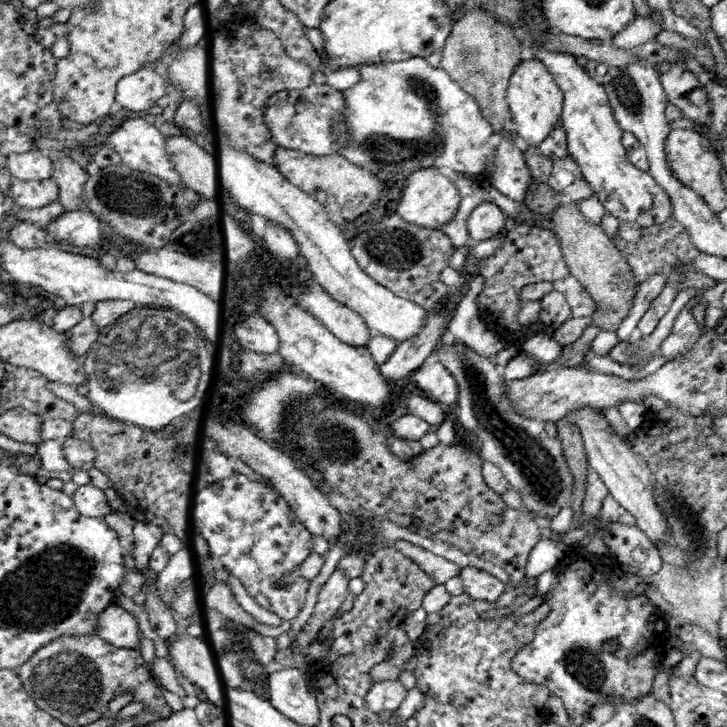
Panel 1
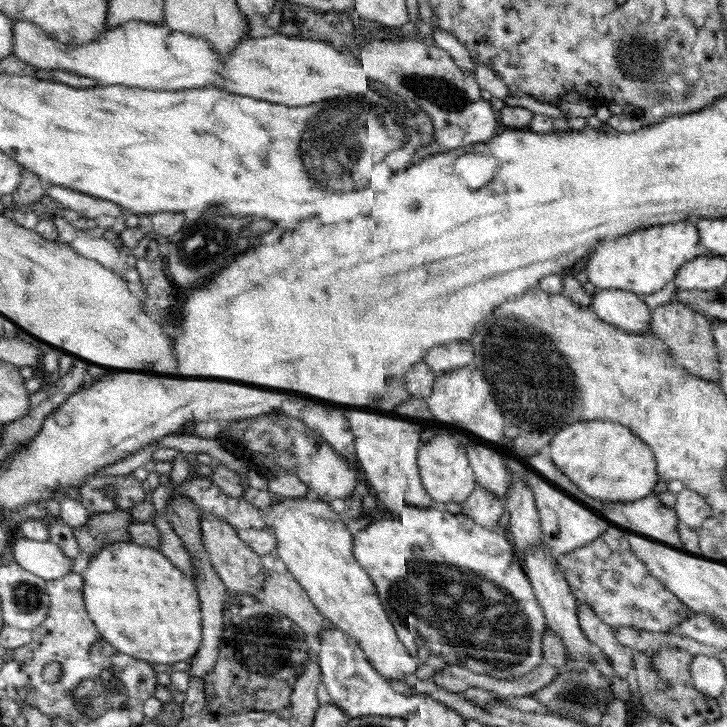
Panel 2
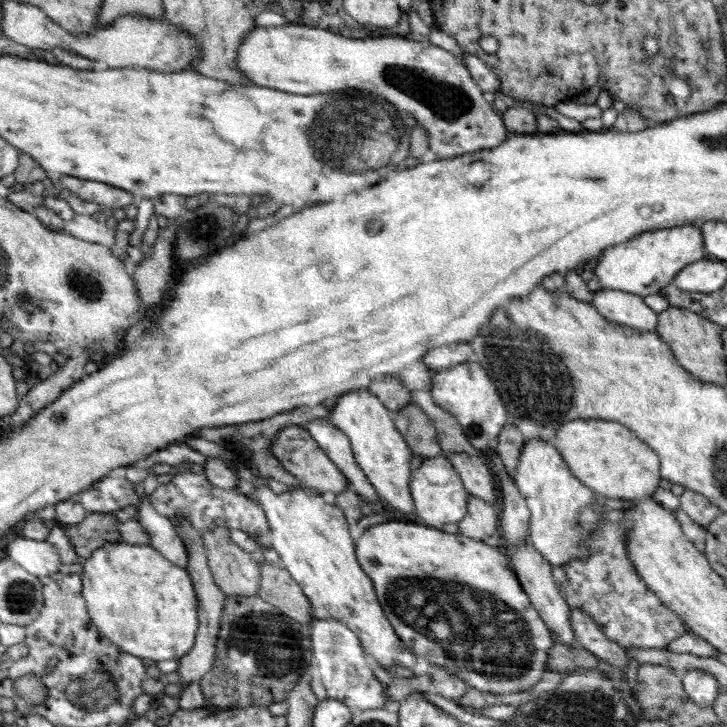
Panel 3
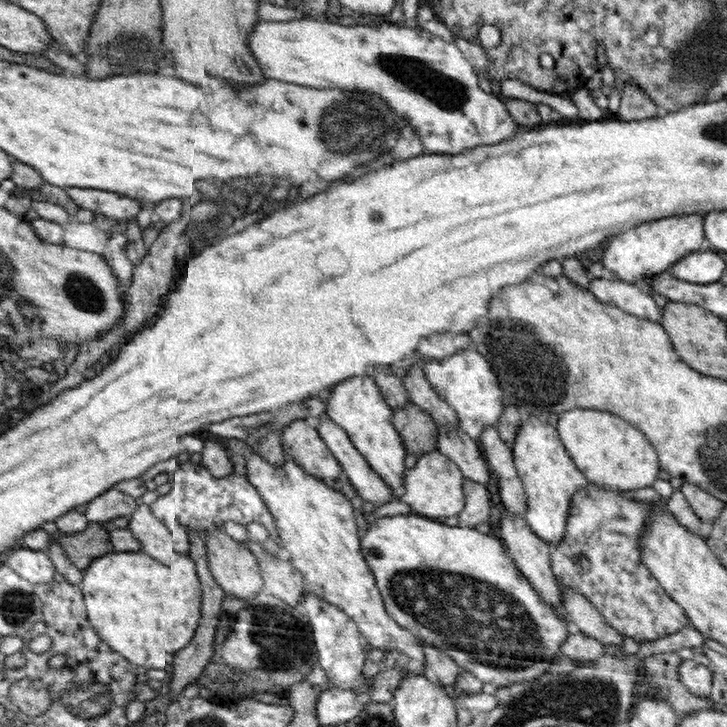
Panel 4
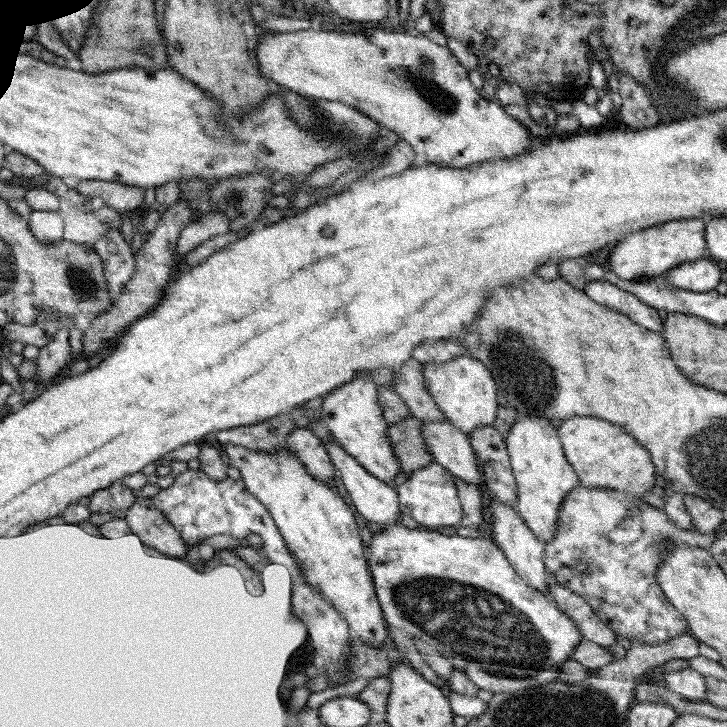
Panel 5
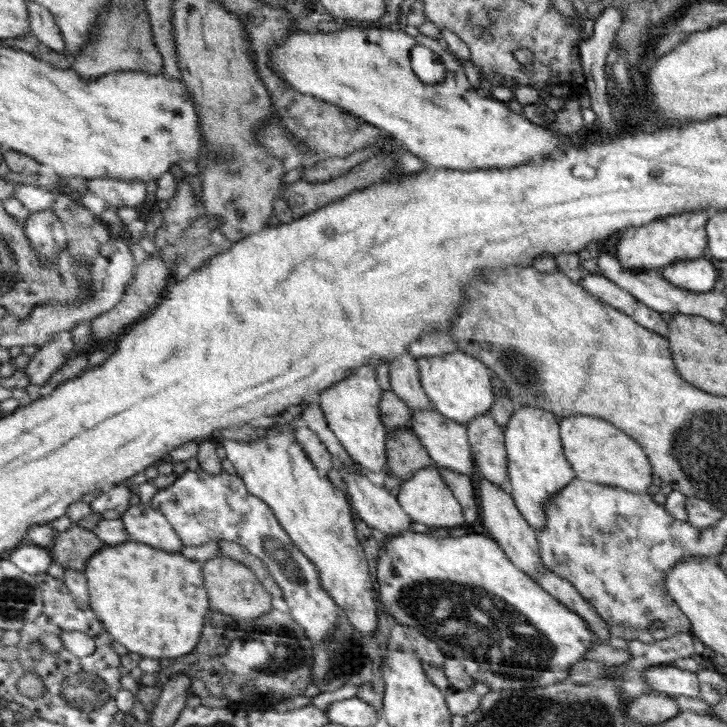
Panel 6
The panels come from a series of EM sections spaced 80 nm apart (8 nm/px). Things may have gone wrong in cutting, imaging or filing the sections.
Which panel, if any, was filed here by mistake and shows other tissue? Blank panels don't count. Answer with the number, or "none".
1

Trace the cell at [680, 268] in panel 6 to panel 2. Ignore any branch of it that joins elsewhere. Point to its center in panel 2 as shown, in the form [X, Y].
[702, 274]

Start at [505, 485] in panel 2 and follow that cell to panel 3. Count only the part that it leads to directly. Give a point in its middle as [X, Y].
[479, 481]

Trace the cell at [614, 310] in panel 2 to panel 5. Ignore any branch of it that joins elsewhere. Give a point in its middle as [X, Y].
[604, 293]

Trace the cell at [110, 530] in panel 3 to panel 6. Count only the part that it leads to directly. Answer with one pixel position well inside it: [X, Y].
[72, 549]

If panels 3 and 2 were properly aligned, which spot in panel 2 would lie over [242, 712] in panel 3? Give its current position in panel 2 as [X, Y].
[244, 716]

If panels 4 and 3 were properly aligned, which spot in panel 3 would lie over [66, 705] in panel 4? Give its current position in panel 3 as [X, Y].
[67, 696]

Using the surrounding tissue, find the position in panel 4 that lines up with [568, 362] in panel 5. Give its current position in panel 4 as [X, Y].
[569, 353]

